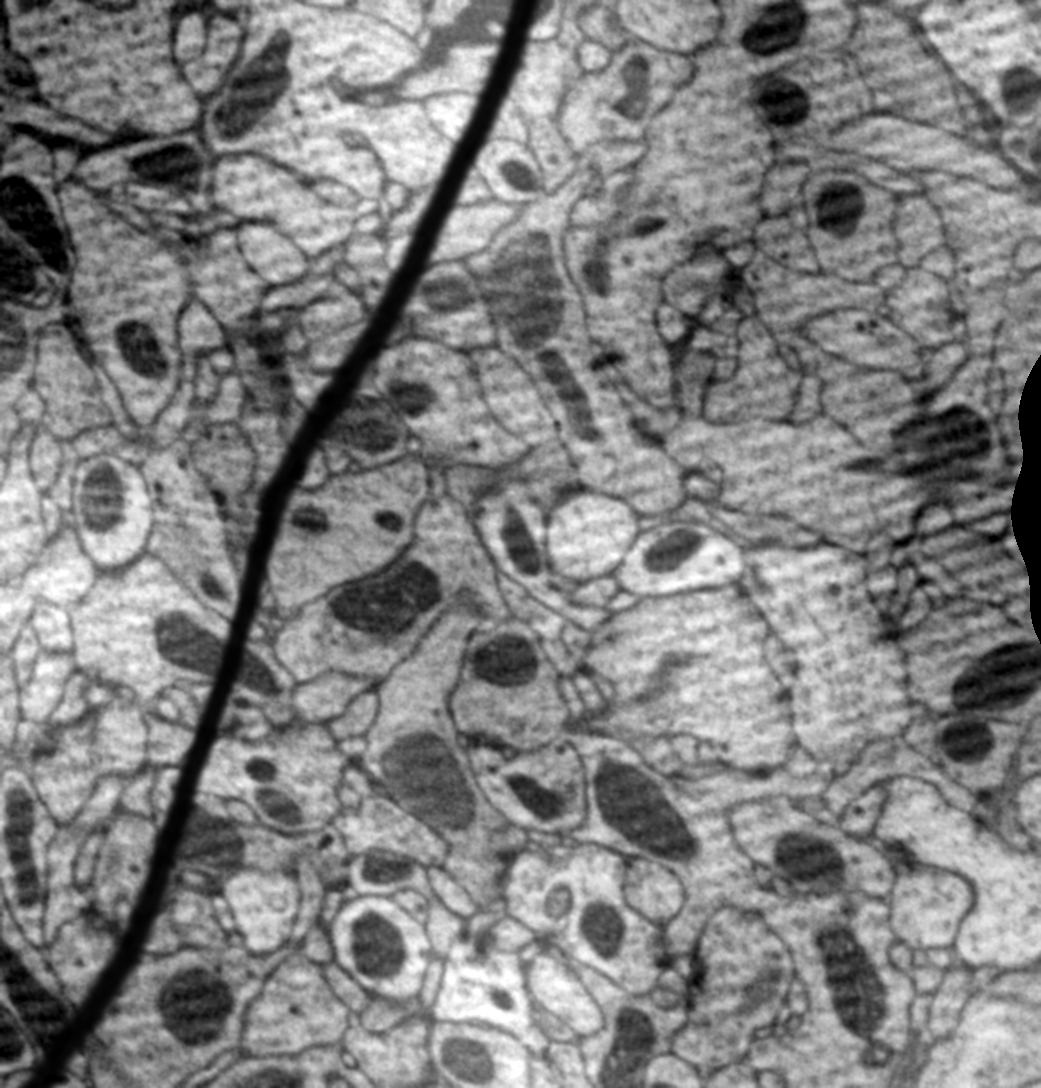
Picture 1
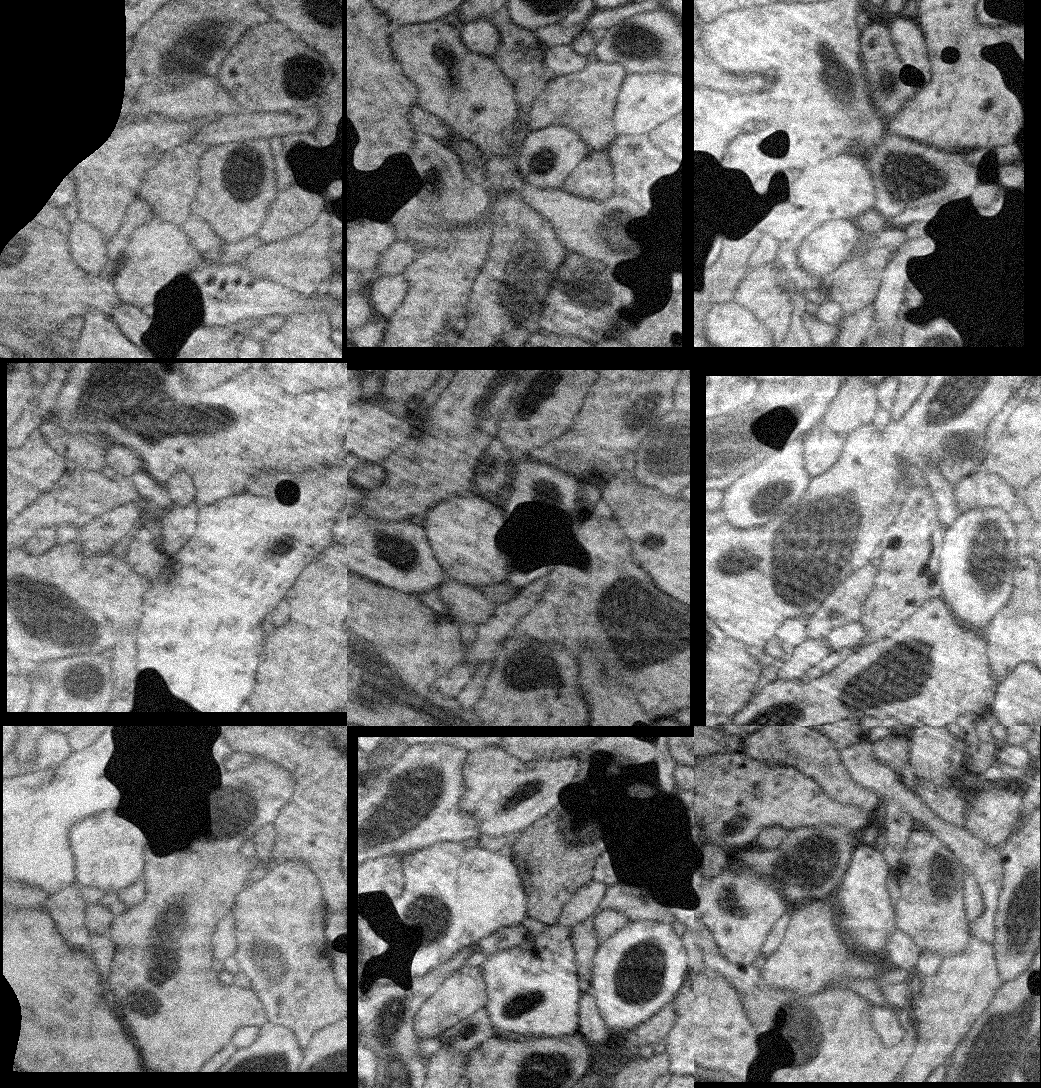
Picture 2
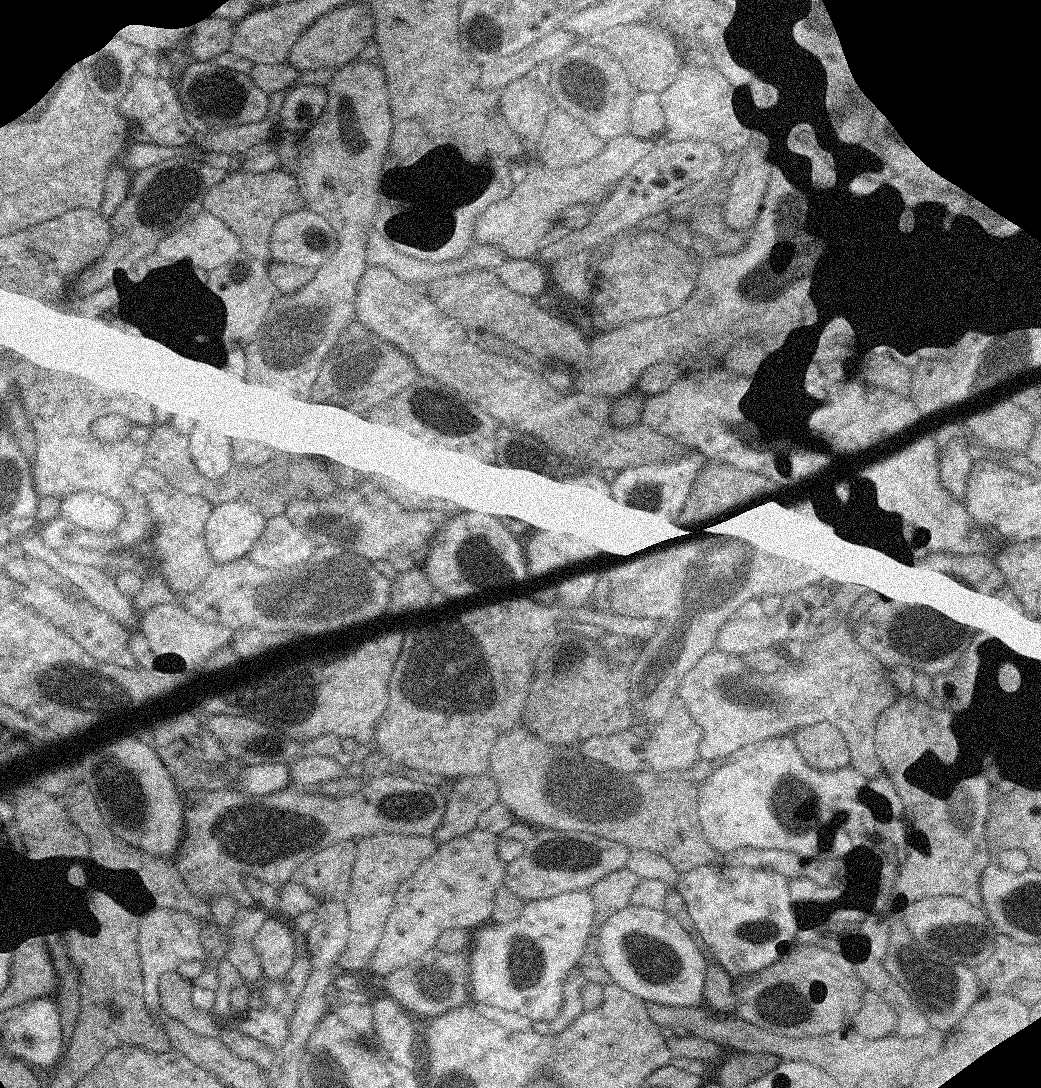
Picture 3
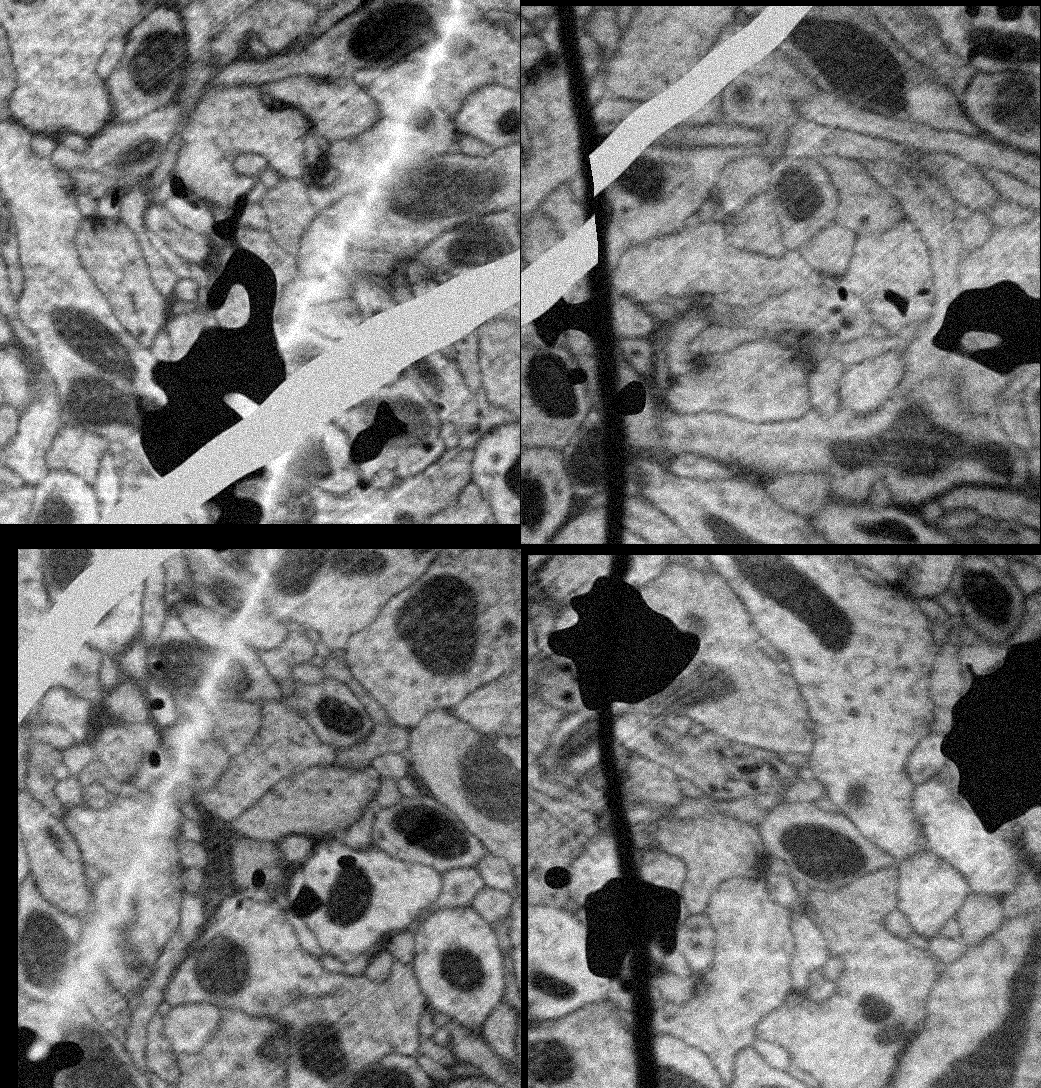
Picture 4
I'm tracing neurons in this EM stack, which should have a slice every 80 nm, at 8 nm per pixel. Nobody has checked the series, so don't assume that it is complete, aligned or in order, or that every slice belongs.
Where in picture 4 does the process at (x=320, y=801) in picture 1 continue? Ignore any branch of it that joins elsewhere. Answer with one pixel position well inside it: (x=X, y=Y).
(x=318, y=801)

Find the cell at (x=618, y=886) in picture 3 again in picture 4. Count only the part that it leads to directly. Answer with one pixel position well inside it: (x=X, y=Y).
(x=459, y=886)

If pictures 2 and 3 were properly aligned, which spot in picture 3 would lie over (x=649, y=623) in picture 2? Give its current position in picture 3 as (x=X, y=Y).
(x=436, y=668)

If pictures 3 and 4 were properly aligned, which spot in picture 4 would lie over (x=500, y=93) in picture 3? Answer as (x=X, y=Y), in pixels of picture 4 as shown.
(x=722, y=152)

